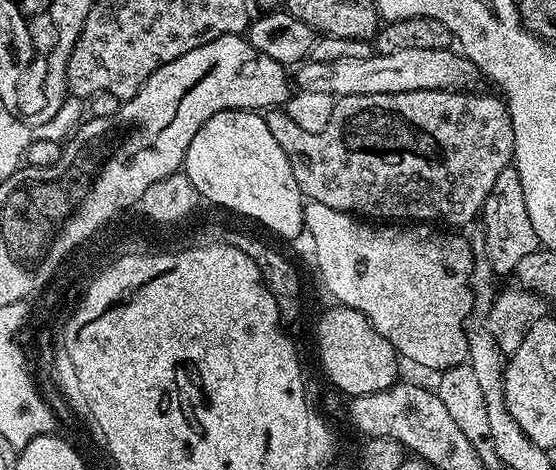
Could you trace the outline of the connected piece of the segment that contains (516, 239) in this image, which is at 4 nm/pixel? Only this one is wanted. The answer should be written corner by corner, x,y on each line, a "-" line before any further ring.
515,165
502,168
498,178
494,180
490,196
484,202
482,223
485,226
486,252
490,264
497,272
515,272
518,263
540,246
534,224
530,224
530,212
526,212
526,196
522,196
522,180

